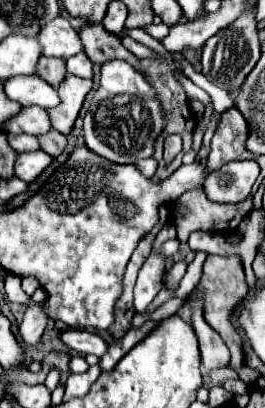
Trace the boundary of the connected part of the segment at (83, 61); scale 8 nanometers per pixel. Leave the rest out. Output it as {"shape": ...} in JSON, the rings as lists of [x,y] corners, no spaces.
{"shape":[[[78,53],[74,57],[70,57],[66,61],[66,69],[68,73],[76,75],[76,77],[92,77],[92,61],[86,57],[86,53]]]}

